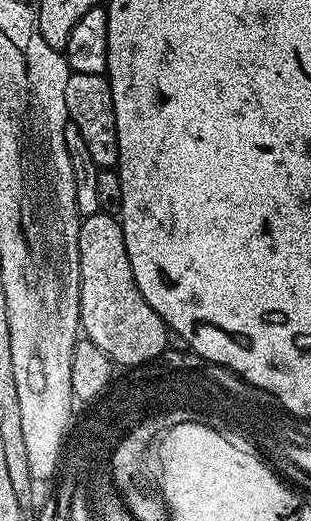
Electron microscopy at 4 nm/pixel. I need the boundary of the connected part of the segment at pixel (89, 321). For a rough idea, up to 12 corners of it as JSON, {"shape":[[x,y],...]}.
{"shape":[[82,217],[79,312],[111,363],[155,361],[167,329],[147,304],[120,221]]}

